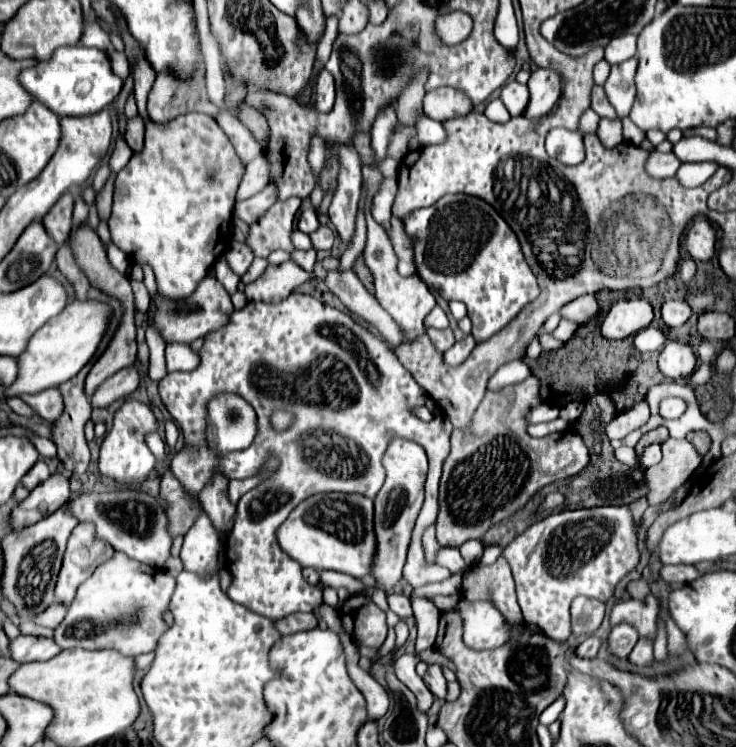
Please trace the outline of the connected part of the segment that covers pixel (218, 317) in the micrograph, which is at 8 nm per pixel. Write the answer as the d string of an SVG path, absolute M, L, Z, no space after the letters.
M206 277L206 281L202 281L200 289L188 301L164 301L160 295L156 297L156 301L158 301L158 313L156 313L154 323L166 341L192 343L198 337L204 337L212 331L226 327L232 317L232 311L234 311L230 295L212 277Z

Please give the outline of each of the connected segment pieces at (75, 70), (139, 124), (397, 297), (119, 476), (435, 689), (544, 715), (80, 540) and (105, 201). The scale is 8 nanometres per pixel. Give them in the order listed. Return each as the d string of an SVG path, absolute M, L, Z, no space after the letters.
M84 45L56 49L54 57L40 61L36 67L24 69L20 73L20 83L34 99L42 101L48 109L54 109L60 117L64 115L90 115L112 105L122 89L122 79L112 71L110 59L100 49L90 49Z
M138 117L128 119L128 129L126 129L126 143L132 149L132 153L140 153L144 147L144 121Z
M364 165L362 167L362 177L364 177L364 187L366 187L366 201L364 201L364 215L366 215L366 223L368 223L368 241L366 241L366 263L370 263L370 269L374 273L376 279L376 293L378 293L378 301L380 305L392 315L392 319L398 323L404 341L402 343L412 343L414 339L418 339L424 333L424 317L432 311L432 307L436 305L434 295L428 291L426 283L420 277L400 277L396 273L396 255L392 249L392 243L388 241L386 231L374 221L370 207L372 207L372 199L378 193L380 185L382 185L382 173L376 165Z
M134 399L124 401L122 407L114 413L112 429L108 431L108 435L102 441L100 459L98 459L100 473L110 475L112 479L124 481L124 483L146 481L148 475L156 467L156 459L146 445L146 435L150 435L150 433L158 433L158 419L150 411L150 407L146 403L140 403L140 401L134 401Z
M430 665L428 667L428 673L424 677L424 683L426 687L430 689L430 693L438 699L444 699L446 697L446 679L442 675L442 669L440 665Z
M558 697L552 705L548 705L546 711L540 713L540 723L542 723L542 725L550 725L550 723L554 723L554 721L560 717L562 709L564 709L564 699Z
M80 523L70 535L64 563L54 589L54 601L68 607L76 595L78 585L84 583L96 571L96 567L112 557L112 545L96 537L96 527L92 523Z
M112 179L106 181L104 189L100 191L98 199L96 199L96 207L98 207L98 213L100 213L100 219L108 219L110 217L110 205L112 205Z

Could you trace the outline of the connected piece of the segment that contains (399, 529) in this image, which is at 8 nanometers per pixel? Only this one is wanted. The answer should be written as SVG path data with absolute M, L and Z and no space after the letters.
M392 437L386 453L386 481L374 499L374 527L378 533L378 565L374 565L374 577L382 589L392 589L402 579L402 567L406 563L410 535L416 523L416 517L424 503L424 483L428 473L428 457L424 447L416 441Z

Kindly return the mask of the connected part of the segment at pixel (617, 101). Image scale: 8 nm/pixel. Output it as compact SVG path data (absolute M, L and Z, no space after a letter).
M632 57L620 65L614 65L610 77L604 83L606 97L610 105L616 109L620 119L630 113L636 99L636 81L634 81L636 69L638 69L638 59Z

